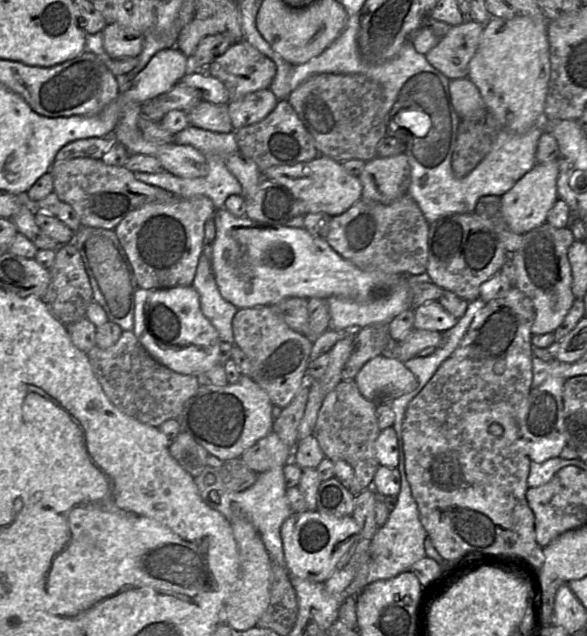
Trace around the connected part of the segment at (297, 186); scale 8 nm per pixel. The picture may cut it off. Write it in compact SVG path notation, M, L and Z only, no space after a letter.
M318 155L294 165L272 166L261 171L262 178L286 186L306 207L307 213L324 212L331 216L344 213L362 198L362 184L357 176L348 174L342 162Z

